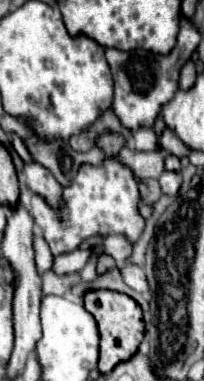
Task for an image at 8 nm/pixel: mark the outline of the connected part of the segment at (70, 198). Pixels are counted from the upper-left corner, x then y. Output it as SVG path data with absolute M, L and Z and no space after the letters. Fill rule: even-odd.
M104 132L96 138L96 146L104 152L106 158L98 166L84 164L78 170L76 178L62 188L60 208L52 208L42 196L32 194L30 206L34 222L42 228L44 240L48 242L54 256L76 250L86 238L92 236L122 234L126 236L128 242L136 244L144 230L144 218L138 212L138 200L140 200L138 178L118 158L120 150L126 146L126 138L118 132Z

